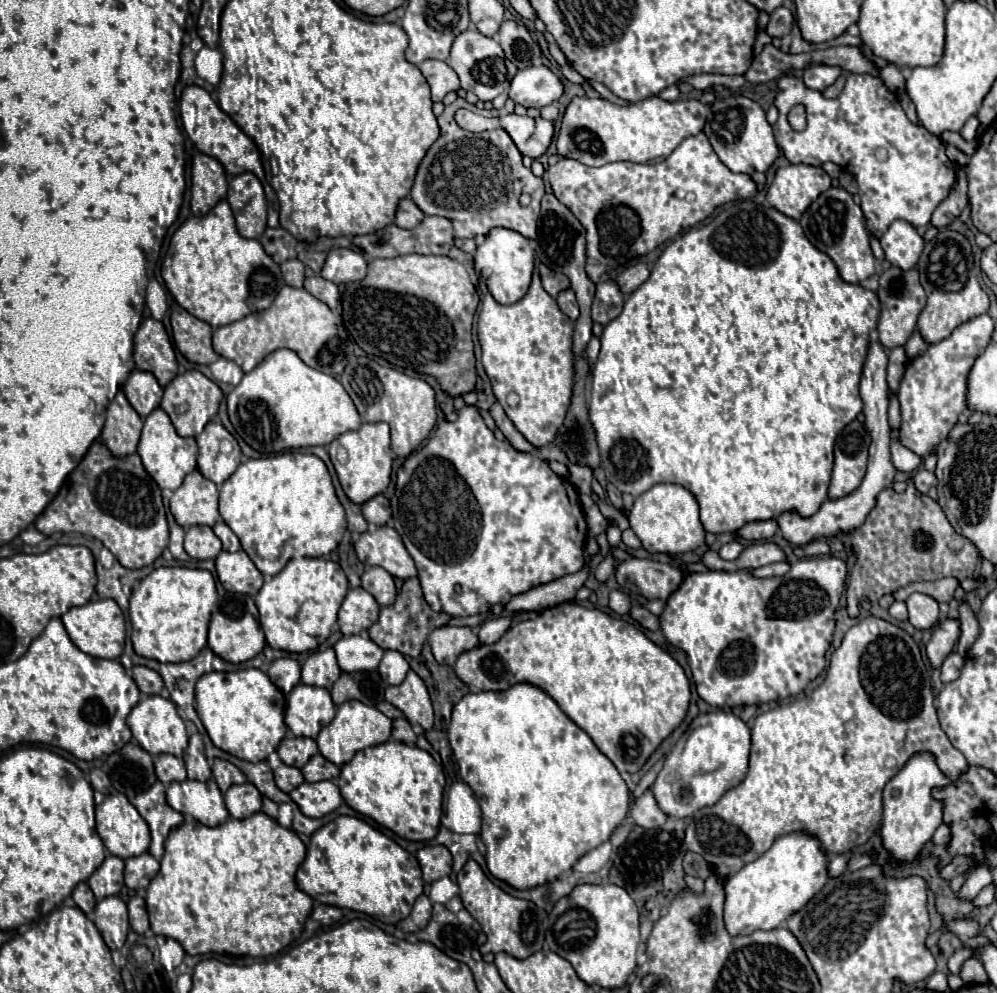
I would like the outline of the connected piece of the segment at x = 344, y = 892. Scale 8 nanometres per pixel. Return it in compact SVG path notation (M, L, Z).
M338 816L312 834L306 860L296 872L296 882L302 892L322 904L364 912L386 924L404 920L424 890L416 856L354 816Z

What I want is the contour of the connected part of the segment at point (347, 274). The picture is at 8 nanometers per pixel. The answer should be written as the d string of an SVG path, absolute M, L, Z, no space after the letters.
M332 248L322 266L322 276L336 284L348 284L366 276L366 258L350 248Z

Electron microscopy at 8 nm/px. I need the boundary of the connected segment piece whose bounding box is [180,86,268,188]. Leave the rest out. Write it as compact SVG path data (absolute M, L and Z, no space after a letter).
M186 86L180 98L180 116L182 116L182 124L184 130L188 134L188 138L194 142L194 146L208 156L216 156L216 160L220 160L224 164L224 170L228 176L236 176L240 172L254 172L262 184L268 188L266 184L266 172L260 160L260 152L256 148L256 144L252 142L250 136L246 136L236 122L224 114L224 110L212 100L212 96L200 88L200 86Z

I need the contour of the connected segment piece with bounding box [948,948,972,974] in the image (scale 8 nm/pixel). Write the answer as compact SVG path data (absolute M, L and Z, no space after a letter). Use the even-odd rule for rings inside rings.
M968 948L956 950L956 952L950 956L950 960L948 960L948 970L950 970L952 974L958 974L960 968L962 968L962 964L964 964L964 960L970 958L970 956L972 956L972 952L968 952Z

